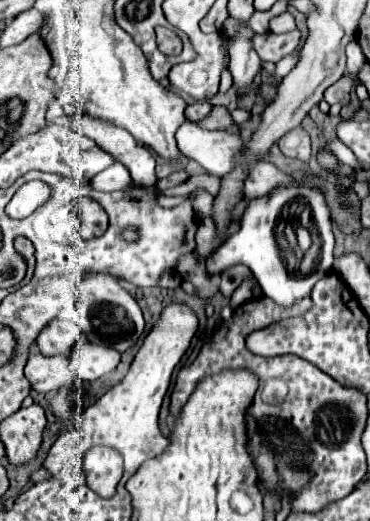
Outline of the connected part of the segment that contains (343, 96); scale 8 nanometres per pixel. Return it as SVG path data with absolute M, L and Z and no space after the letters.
M340 78L336 84L332 84L326 92L324 92L324 100L328 104L334 104L334 102L340 102L340 104L346 104L350 100L350 86L352 86L352 80L350 78Z

